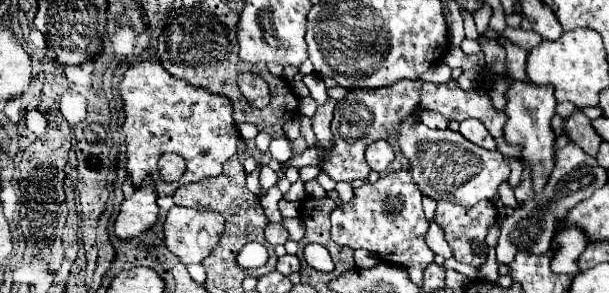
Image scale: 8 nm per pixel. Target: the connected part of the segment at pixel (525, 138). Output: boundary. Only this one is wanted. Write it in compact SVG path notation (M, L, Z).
M514 81L512 89L508 89L506 93L508 97L508 105L504 109L504 113L508 115L506 127L504 127L504 137L508 139L508 143L512 145L520 145L524 147L524 155L522 161L528 163L532 167L532 181L536 191L544 189L544 183L548 181L548 175L552 173L552 159L554 159L554 133L550 127L550 121L554 117L554 107L556 107L556 99L554 99L554 91L552 87L536 87L532 83L520 83Z

